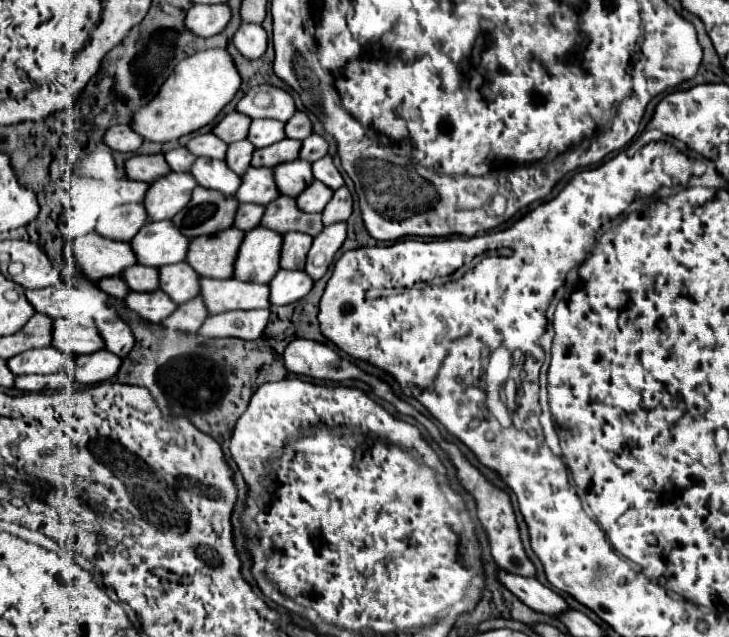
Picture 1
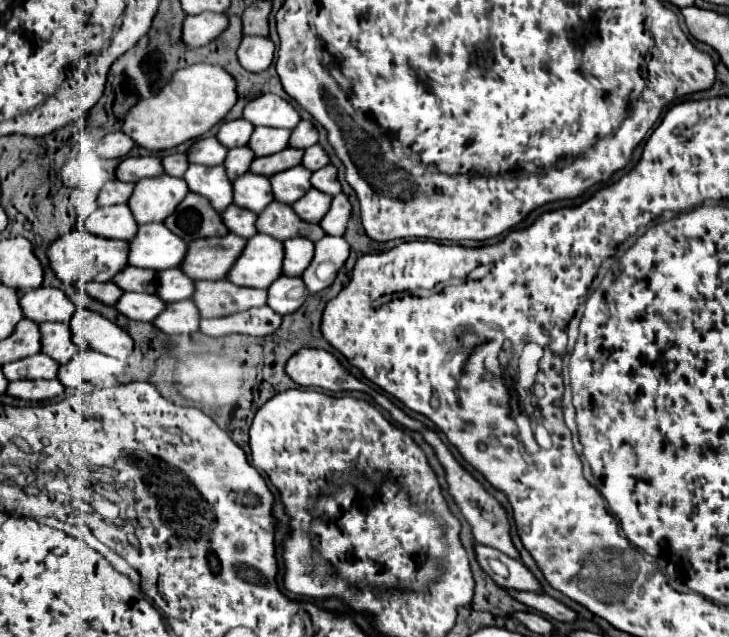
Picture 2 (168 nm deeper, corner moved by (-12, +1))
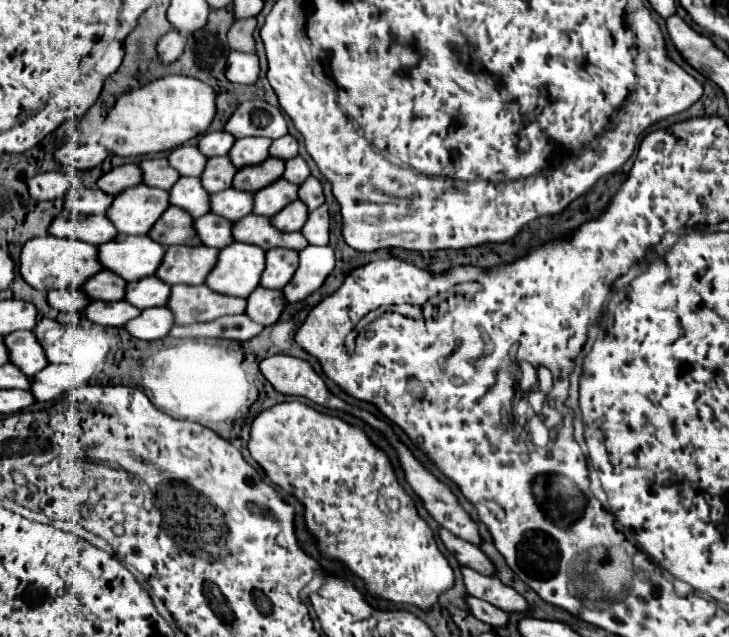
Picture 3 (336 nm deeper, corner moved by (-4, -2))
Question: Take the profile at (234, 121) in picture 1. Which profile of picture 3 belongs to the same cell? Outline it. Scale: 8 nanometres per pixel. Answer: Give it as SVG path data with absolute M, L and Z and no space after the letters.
M224 131L204 133L198 141L198 151L204 153L206 157L218 157L218 155L226 155L232 145L234 145L234 137Z

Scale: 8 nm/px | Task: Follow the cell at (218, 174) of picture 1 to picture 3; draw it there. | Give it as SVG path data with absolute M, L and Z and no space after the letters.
M180 177L178 183L168 193L170 193L170 205L188 211L188 215L192 215L194 219L210 211L208 207L210 195L204 191L198 177Z

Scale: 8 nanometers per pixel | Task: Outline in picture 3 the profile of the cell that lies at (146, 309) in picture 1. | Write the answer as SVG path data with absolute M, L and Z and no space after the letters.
M90 301L88 307L84 307L78 313L84 315L92 323L110 325L110 327L122 327L126 321L140 315L140 311L136 307L132 307L130 303L126 303L126 301L116 301L116 303Z

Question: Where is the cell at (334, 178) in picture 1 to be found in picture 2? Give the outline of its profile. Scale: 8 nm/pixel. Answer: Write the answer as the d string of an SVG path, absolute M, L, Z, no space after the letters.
M328 164L328 166L320 168L320 170L316 170L312 174L312 186L318 188L320 192L330 194L330 196L340 194L342 192L342 186L338 182L338 170L336 170L336 166Z

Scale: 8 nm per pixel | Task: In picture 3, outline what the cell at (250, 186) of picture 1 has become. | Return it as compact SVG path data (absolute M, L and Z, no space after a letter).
M234 187L210 197L210 213L216 213L230 221L238 221L244 215L248 215L252 211L252 205L254 205L252 193L238 191Z

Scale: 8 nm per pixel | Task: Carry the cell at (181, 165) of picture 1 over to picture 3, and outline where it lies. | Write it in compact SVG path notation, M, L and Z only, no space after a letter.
M160 157L160 159L144 159L138 163L140 171L142 171L142 183L148 187L158 187L164 191L170 191L174 187L174 183L180 179L178 171L170 167L168 159Z

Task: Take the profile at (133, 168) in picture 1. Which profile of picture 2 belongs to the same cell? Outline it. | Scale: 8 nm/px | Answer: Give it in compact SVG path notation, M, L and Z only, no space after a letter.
M140 156L140 158L126 158L118 170L116 178L122 182L138 182L142 178L154 178L162 176L162 160L158 156Z

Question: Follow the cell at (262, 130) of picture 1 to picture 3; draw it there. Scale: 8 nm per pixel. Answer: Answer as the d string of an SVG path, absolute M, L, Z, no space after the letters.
M244 137L236 139L232 145L232 151L228 151L228 157L234 167L248 167L248 165L258 165L264 159L268 159L268 147L270 139L260 139L260 137Z

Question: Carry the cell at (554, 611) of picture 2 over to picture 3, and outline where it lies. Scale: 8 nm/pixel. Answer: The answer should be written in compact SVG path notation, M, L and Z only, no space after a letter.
M460 567L460 571L464 577L464 587L468 595L484 599L502 611L522 611L524 613L528 609L526 599L518 595L512 587L506 587L500 579L480 575L478 571L468 569L468 567Z

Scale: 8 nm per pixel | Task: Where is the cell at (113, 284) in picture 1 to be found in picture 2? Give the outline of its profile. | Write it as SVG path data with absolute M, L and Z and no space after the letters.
M88 282L88 284L82 286L82 290L88 296L92 296L92 298L96 298L96 300L108 304L108 306L114 306L116 300L120 300L120 296L122 296L122 290L114 282L104 282L104 284Z

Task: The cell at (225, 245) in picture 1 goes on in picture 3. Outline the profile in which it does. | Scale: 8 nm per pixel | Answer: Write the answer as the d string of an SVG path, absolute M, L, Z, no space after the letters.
M204 245L166 247L156 277L168 285L176 285L176 283L200 285L216 265L216 259L218 259L218 249L210 249Z

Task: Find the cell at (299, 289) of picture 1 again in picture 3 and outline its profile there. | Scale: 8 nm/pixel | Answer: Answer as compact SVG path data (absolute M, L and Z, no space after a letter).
M256 287L252 295L246 299L246 303L248 303L246 315L264 327L274 325L286 307L286 299L282 291L264 289L264 287Z

